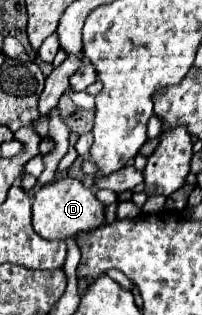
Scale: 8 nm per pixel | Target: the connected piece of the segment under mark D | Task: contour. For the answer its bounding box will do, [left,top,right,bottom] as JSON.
[33,178,105,240]

